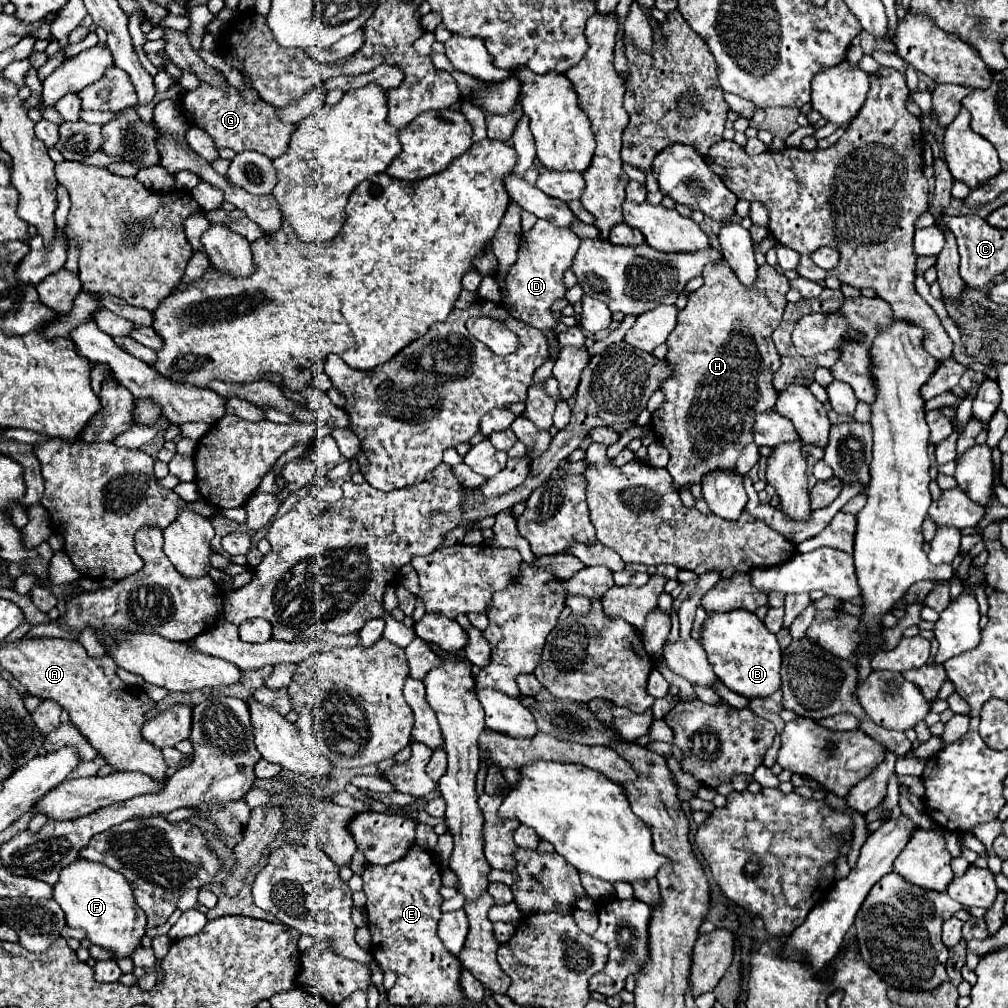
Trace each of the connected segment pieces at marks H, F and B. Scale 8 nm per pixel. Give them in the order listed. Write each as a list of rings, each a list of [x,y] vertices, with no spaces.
[[[725,259],[705,265],[703,269],[703,287],[689,295],[689,303],[679,311],[677,327],[669,335],[669,353],[667,361],[673,365],[673,375],[663,381],[661,391],[665,393],[665,403],[653,413],[651,427],[657,439],[669,451],[667,471],[673,477],[675,489],[689,487],[691,483],[701,483],[701,479],[715,469],[733,469],[737,457],[745,445],[753,443],[751,425],[759,411],[771,411],[777,401],[773,391],[773,375],[779,369],[779,353],[771,341],[771,333],[781,323],[783,307],[787,303],[785,293],[789,291],[789,279],[775,271],[771,265],[757,269],[757,281],[745,289],[737,281],[733,269]]]
[[[79,857],[61,869],[61,877],[57,885],[53,885],[53,899],[61,905],[67,917],[69,927],[79,927],[87,931],[87,937],[93,945],[111,949],[115,959],[129,957],[145,935],[147,917],[135,903],[131,885],[125,877],[101,863],[93,863],[89,859]]]
[[[735,609],[707,617],[701,633],[701,645],[717,673],[717,679],[731,691],[755,699],[769,697],[781,687],[781,647],[777,637],[757,619],[755,613]]]

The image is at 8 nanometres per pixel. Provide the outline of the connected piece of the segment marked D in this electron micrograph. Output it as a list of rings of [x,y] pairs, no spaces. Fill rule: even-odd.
[[[537,221],[527,233],[521,233],[519,249],[517,249],[517,261],[511,265],[507,271],[501,291],[501,303],[507,309],[513,319],[523,321],[535,329],[539,329],[547,337],[549,345],[549,357],[557,359],[557,321],[551,313],[551,305],[555,299],[565,297],[565,283],[563,283],[563,273],[571,267],[573,257],[579,249],[579,237],[571,229],[557,229],[549,221]]]

